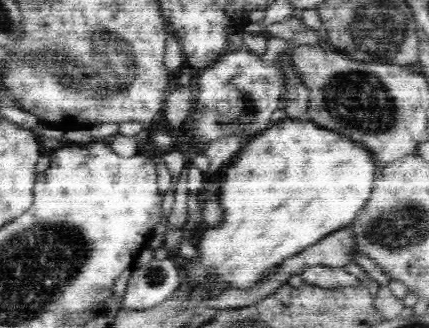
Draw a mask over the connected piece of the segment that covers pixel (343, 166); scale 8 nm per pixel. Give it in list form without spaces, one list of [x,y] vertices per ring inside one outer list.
[[[288,117],[280,123],[267,127],[261,134],[251,138],[231,165],[233,166],[225,172],[225,176],[223,176],[223,180],[219,184],[219,205],[223,209],[223,222],[217,224],[217,226],[211,226],[211,228],[207,228],[203,224],[197,230],[193,242],[199,256],[197,259],[189,259],[182,266],[185,269],[186,278],[188,278],[190,284],[194,284],[198,288],[210,288],[210,290],[213,290],[213,295],[210,295],[210,298],[213,298],[215,294],[219,294],[219,290],[222,290],[223,287],[251,288],[267,271],[277,268],[285,258],[304,251],[307,246],[313,246],[313,244],[321,241],[325,236],[349,226],[349,224],[354,222],[355,216],[370,200],[370,195],[378,177],[378,156],[367,145],[363,145],[357,139],[353,139],[349,135],[343,135],[343,133],[339,133],[335,129],[321,127],[321,125],[313,123],[311,119],[298,121],[291,120]]]

